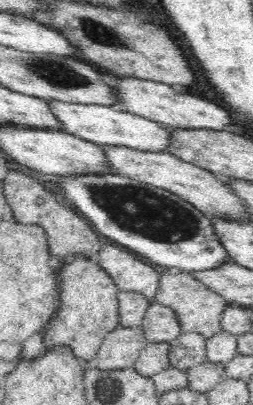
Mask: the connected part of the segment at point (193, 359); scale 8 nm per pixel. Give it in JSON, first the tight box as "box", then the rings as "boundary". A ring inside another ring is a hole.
{"box":[168,333,207,370],"boundary":[[[182,333],[181,336],[168,341],[171,345],[168,356],[170,366],[186,370],[207,362],[207,339],[199,333]]]}

